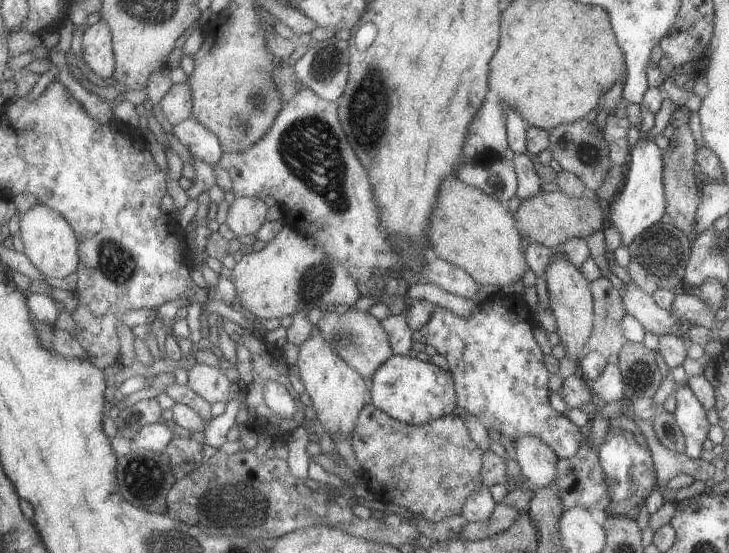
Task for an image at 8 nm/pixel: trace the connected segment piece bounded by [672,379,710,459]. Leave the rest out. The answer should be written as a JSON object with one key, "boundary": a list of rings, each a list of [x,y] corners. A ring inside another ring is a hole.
{"boundary":[[[685,379],[675,381],[673,390],[676,407],[672,415],[684,436],[684,453],[687,458],[697,459],[703,452],[701,444],[707,441],[709,432],[707,411],[695,398]]]}

